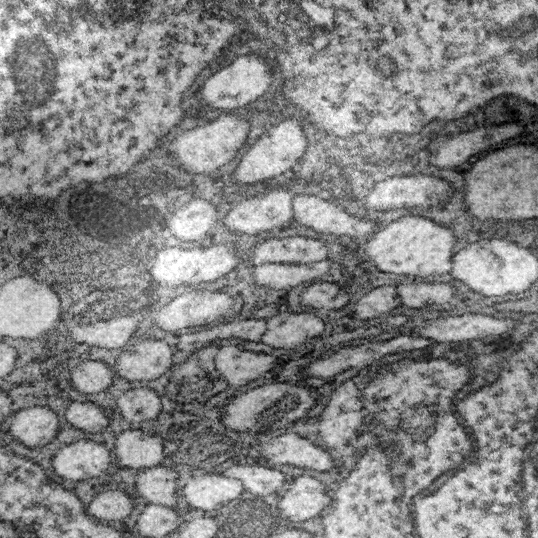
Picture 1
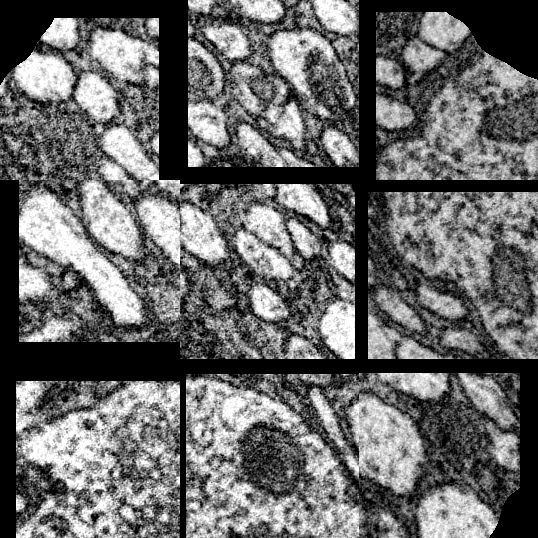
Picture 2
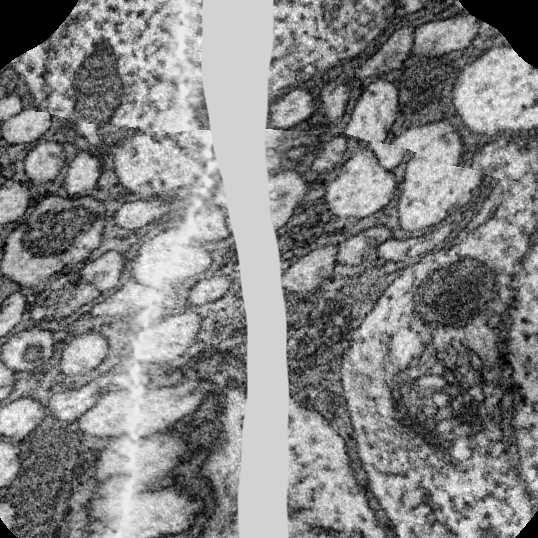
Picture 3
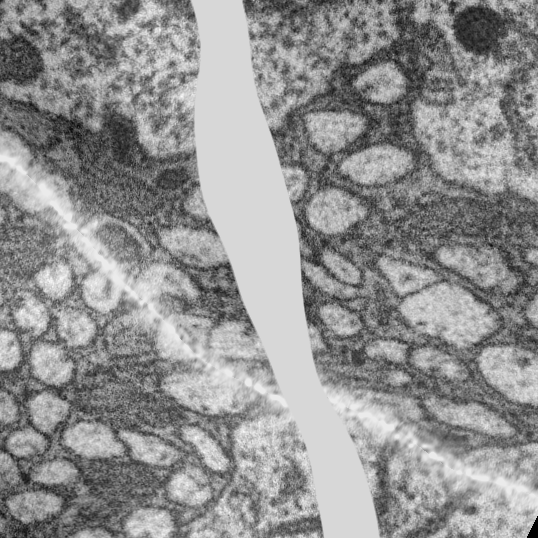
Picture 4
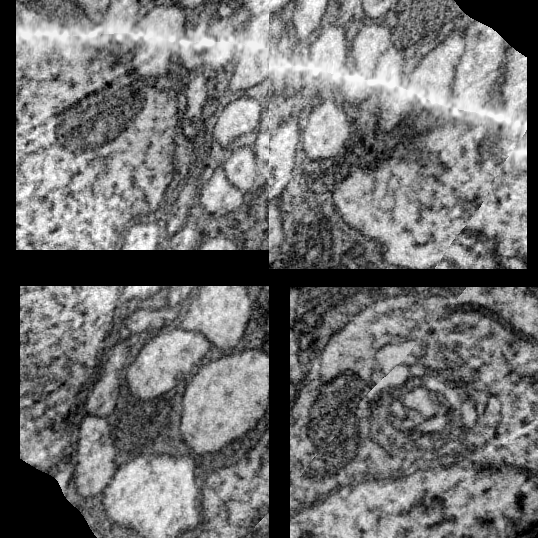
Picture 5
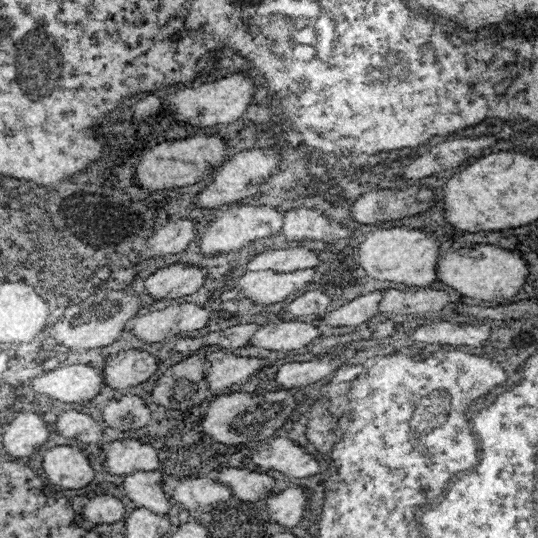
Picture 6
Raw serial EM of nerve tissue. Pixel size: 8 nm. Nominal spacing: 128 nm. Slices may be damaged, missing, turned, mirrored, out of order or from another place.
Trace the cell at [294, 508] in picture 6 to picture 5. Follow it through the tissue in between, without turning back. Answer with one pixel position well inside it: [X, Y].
[122, 11]

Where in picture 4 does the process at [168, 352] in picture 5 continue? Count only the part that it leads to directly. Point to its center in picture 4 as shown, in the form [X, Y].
[519, 376]

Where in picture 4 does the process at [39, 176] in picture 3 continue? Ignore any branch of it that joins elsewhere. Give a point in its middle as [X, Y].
[148, 450]

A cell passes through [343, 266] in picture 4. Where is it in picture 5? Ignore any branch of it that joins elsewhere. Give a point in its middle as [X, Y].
[277, 165]

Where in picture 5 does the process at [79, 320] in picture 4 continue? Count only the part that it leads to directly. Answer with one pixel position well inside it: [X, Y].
[272, 0]

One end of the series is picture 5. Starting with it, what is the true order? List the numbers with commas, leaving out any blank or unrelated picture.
5, 3, 2, 6, 1, 4

